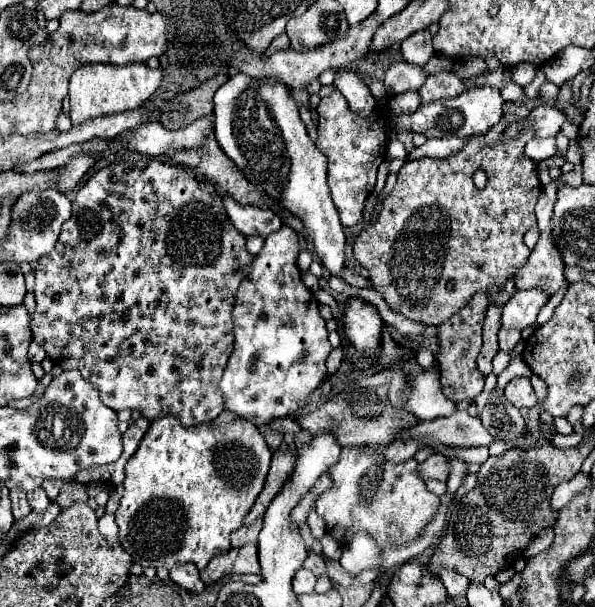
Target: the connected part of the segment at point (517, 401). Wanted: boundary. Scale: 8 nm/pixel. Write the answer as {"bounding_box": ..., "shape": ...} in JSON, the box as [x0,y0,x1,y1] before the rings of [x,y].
{"bounding_box":[505,377,537,409],"shape":[[[517,377],[517,379],[511,379],[505,387],[505,397],[517,407],[517,409],[531,409],[537,405],[537,397],[533,393],[533,387],[531,387],[531,381],[527,377]]]}

